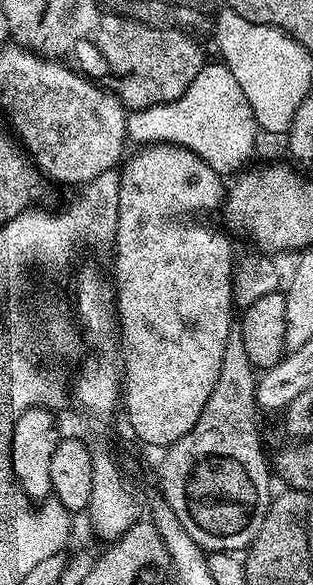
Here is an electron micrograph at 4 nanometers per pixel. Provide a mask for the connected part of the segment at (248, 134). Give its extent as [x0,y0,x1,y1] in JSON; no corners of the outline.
[127,63,259,173]

